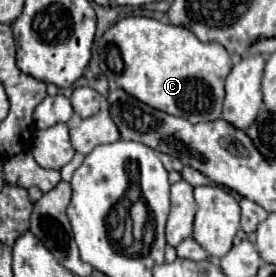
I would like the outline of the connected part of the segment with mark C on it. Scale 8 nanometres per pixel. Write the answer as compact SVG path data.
M124 17L102 35L102 39L98 41L98 55L100 69L104 71L108 81L116 83L120 89L128 91L128 95L140 99L142 103L160 111L168 111L176 117L184 117L190 123L220 119L224 101L224 79L232 69L230 55L222 45L202 43L188 29L164 25L150 17Z

